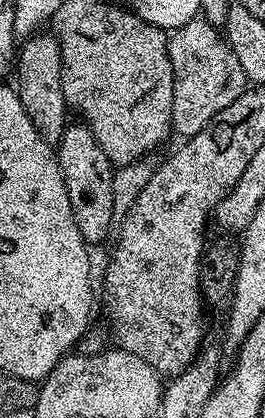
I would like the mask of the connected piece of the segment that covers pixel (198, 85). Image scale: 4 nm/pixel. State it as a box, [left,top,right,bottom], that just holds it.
[169,18,247,138]

